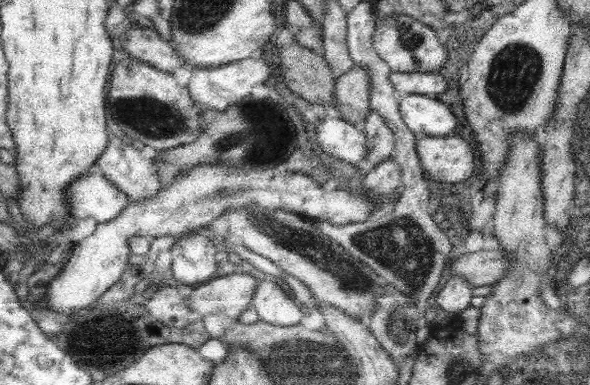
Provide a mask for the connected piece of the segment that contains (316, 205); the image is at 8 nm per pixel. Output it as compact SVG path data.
M221 164L200 165L180 172L173 182L160 186L156 194L139 202L129 201L115 219L95 224L93 234L73 246L59 275L47 284L44 302L53 313L63 315L97 304L99 296L119 280L127 264L127 242L131 236L181 238L194 234L197 228L208 226L211 220L219 218L228 209L244 205L289 212L306 220L321 220L339 226L363 222L373 211L388 210L396 201L391 197L389 200L376 200L363 192L342 189L323 192L322 186L309 177L310 174L306 176L293 168L279 170L276 166L251 170L223 167Z

